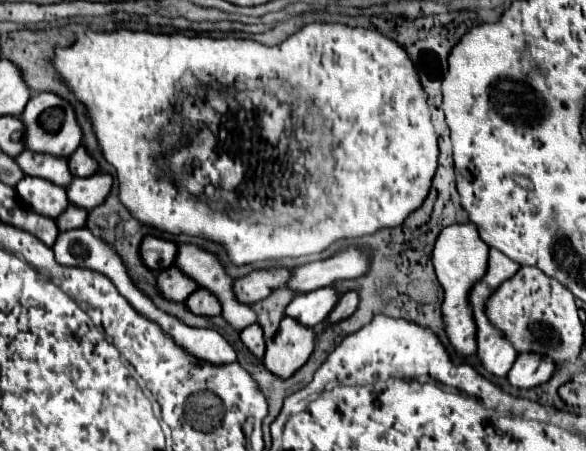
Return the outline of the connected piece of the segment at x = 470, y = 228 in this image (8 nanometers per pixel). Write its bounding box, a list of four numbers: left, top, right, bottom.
[433,223,489,357]

